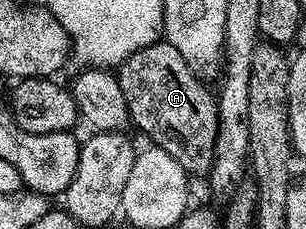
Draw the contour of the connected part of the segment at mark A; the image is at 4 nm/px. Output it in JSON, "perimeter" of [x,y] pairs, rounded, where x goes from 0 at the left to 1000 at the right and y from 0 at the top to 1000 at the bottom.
{"perimeter":[[[513,175],[487,192],[461,197],[451,227],[438,227],[386,293],[386,336],[399,419],[412,419],[412,472],[418,511],[435,555],[448,550],[487,607],[493,633],[529,646],[595,716],[595,734],[621,769],[676,764],[699,699],[699,629],[712,594],[712,472],[706,467],[706,410],[680,397],[663,354],[621,314],[608,262],[582,210],[569,210],[552,183]]]}

